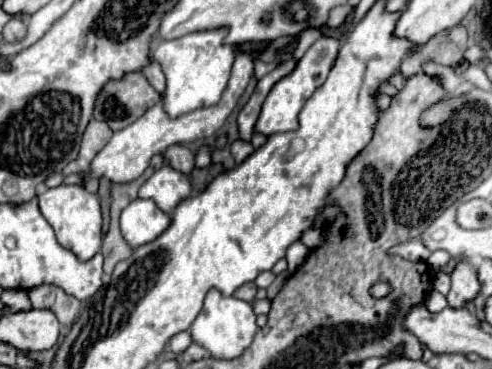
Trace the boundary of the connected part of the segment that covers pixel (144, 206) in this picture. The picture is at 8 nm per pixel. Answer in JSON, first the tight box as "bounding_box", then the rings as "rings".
{"bounding_box":[121,199,171,249],"rings":[[[135,199],[121,213],[121,233],[123,233],[125,241],[133,249],[137,249],[137,247],[141,247],[145,243],[155,241],[169,225],[171,225],[171,215],[165,213],[165,211],[161,211],[151,199]]]}

